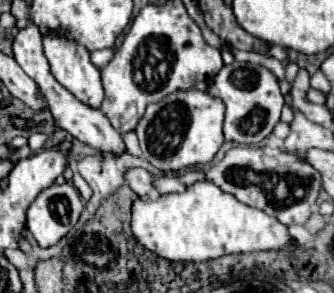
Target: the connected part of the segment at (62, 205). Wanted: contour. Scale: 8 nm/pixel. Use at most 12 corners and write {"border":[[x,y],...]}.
{"border":[[71,184],[45,188],[27,210],[39,246],[57,244],[79,220]]}

